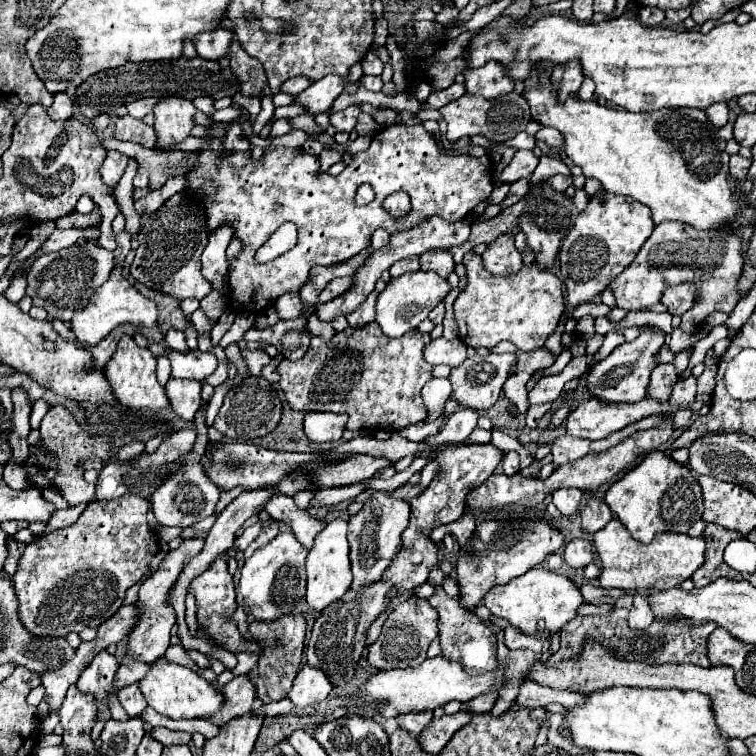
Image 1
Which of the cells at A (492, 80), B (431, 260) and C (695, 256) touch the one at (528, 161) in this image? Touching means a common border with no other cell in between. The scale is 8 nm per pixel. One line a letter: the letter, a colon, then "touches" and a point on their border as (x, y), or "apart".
A: apart
B: apart
C: apart

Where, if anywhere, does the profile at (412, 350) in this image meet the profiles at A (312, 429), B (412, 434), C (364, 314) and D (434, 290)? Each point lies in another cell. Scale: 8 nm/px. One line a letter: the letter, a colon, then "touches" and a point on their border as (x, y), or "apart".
A: touches (330, 412)
B: touches (410, 424)
C: touches (361, 325)
D: touches (391, 336)

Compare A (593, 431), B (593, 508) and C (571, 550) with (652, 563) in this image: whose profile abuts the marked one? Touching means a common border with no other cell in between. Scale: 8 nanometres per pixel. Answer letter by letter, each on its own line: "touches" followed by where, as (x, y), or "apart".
A: apart
B: touches (603, 526)
C: touches (593, 551)

